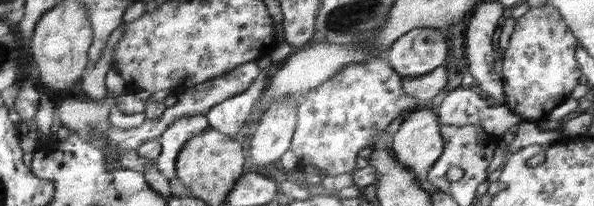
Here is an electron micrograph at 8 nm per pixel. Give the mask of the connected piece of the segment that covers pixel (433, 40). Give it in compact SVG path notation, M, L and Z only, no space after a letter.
M423 27L403 35L385 53L390 67L401 77L420 77L445 65L447 38L443 29Z

